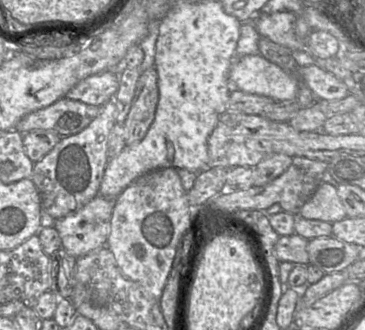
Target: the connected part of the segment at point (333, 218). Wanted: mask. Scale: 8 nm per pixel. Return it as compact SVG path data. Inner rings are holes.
M322 182L312 197L300 210L305 219L315 219L334 223L347 217L345 207L337 193L337 188Z

